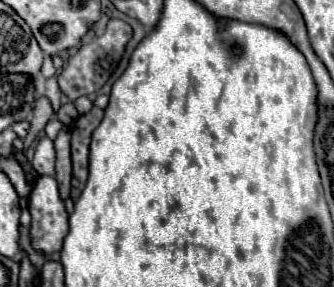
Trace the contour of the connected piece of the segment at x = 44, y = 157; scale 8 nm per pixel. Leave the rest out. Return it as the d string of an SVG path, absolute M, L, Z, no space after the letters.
M45 136L39 140L37 148L35 148L35 158L33 158L33 168L37 174L47 174L53 176L55 174L55 150L53 150L53 142Z

